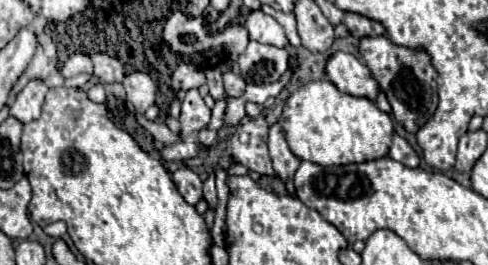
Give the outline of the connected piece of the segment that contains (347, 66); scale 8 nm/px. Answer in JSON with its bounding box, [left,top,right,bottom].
[325,52,379,100]

